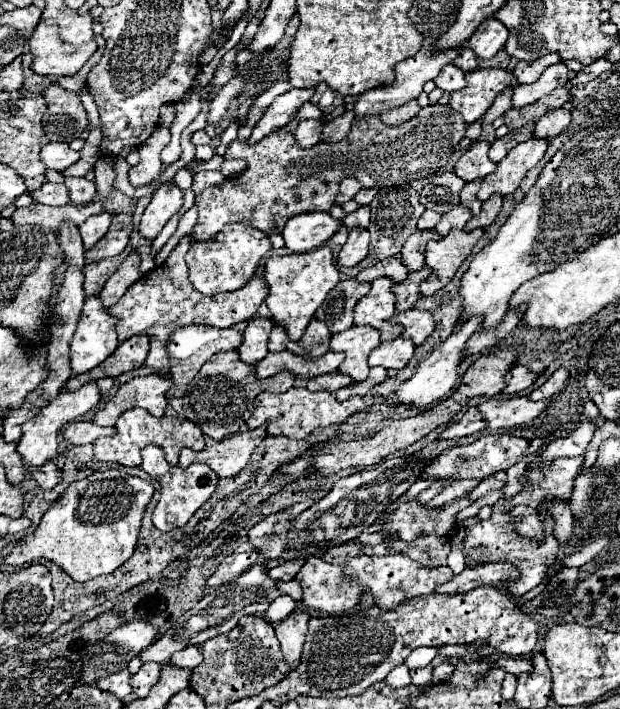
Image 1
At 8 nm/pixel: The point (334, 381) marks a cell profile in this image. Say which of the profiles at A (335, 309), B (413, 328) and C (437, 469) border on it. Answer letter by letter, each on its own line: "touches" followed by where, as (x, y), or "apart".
A: apart
B: apart
C: apart

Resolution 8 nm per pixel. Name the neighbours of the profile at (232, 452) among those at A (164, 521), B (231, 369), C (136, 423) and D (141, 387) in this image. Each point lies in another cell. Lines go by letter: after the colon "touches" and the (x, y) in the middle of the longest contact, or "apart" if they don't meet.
A: touches (204, 464)
B: touches (228, 437)
C: touches (188, 448)
D: apart

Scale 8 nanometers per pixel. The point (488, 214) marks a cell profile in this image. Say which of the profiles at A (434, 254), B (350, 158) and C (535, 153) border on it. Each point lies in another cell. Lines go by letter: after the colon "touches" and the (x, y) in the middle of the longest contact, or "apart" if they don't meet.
A: touches (473, 228)
B: apart
C: touches (492, 194)

